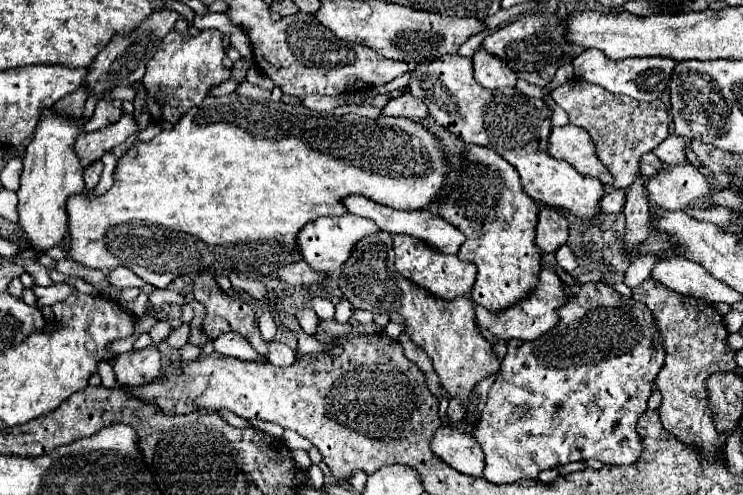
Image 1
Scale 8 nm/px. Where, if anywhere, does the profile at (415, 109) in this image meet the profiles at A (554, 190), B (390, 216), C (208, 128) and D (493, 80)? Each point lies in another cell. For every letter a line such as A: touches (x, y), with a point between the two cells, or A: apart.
A: touches (421, 101)
B: apart
C: touches (399, 116)
D: apart

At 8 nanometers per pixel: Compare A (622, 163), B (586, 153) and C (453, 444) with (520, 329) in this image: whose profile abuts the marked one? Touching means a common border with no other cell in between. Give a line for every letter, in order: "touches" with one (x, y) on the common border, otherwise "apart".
A: apart
B: apart
C: apart

